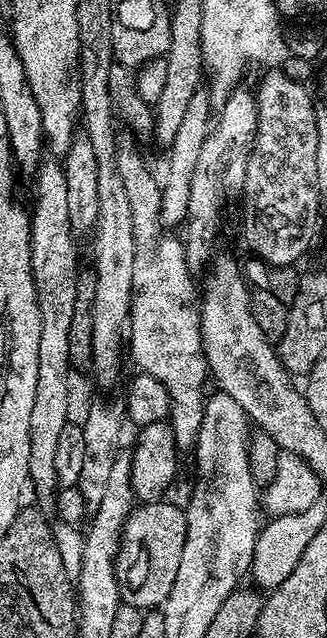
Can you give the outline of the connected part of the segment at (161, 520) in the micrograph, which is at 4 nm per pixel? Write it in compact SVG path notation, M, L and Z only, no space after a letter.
M161 499L159 501L150 501L147 503L140 503L133 508L128 521L124 525L124 533L120 537L120 549L116 553L116 578L118 579L118 585L120 587L120 599L123 604L133 605L138 607L142 611L155 609L163 606L164 601L170 595L170 587L174 587L174 579L178 575L178 563L182 559L182 546L186 544L186 519L188 518L187 512L183 508L180 509L176 505L171 505L168 499Z

